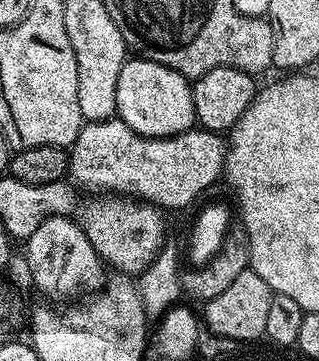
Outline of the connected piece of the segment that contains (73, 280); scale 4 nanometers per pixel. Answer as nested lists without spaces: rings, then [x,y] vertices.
[[[45,218],[36,232],[25,239],[24,246],[30,278],[35,288],[50,298],[74,298],[89,286],[98,286],[102,282],[104,263],[74,218]]]

